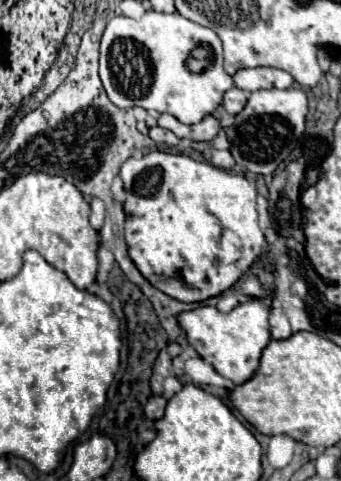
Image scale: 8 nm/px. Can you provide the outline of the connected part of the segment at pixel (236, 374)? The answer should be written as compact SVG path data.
M250 297L238 303L230 313L222 313L216 307L204 305L180 313L180 329L184 329L188 343L196 353L208 361L220 375L228 377L234 385L248 381L258 369L262 349L270 343L270 305L264 299Z

